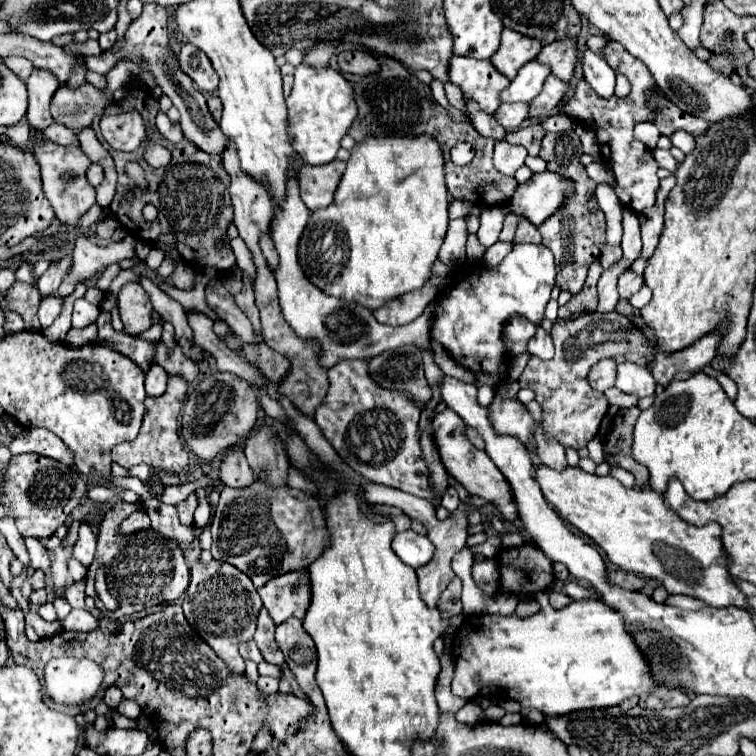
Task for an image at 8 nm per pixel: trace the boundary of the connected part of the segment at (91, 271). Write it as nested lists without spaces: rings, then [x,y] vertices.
[[[77,234],[73,240],[73,268],[69,280],[65,280],[57,288],[55,296],[67,296],[69,292],[73,292],[73,286],[77,282],[87,282],[103,272],[109,264],[117,264],[125,258],[137,258],[133,236],[127,236],[127,240],[115,242],[113,246],[97,246],[83,234]]]

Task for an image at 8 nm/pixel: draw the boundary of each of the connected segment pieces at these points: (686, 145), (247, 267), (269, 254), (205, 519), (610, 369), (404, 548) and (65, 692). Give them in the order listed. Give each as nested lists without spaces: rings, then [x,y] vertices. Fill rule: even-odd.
[[[679,130],[679,132],[675,132],[675,134],[671,136],[671,144],[677,146],[679,150],[683,150],[683,152],[687,154],[687,152],[691,152],[691,148],[695,148],[695,138],[693,138],[691,134]]]
[[[237,236],[235,240],[231,240],[231,248],[233,248],[233,254],[237,258],[237,266],[247,272],[251,278],[255,278],[255,266],[253,266],[253,260],[251,260],[251,252],[247,250],[245,242]]]
[[[261,236],[261,250],[267,258],[267,264],[271,266],[273,272],[277,272],[277,264],[279,264],[279,256],[277,256],[277,250],[273,246],[273,240],[269,236]]]
[[[199,492],[197,498],[199,498],[199,504],[195,508],[195,526],[205,528],[209,524],[209,520],[211,520],[211,506],[209,506],[207,496],[203,492]]]
[[[613,358],[599,360],[589,372],[589,384],[599,392],[613,388],[615,386],[615,368],[617,368],[617,364]]]
[[[413,530],[399,532],[393,538],[393,550],[411,568],[421,568],[435,554],[435,546],[431,544],[431,540],[427,536],[415,534]]]
[[[53,658],[45,666],[47,696],[59,704],[83,704],[103,682],[103,670],[85,658]]]

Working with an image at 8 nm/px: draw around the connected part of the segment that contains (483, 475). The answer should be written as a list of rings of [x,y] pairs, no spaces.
[[[443,410],[443,412],[435,414],[431,426],[433,426],[433,440],[435,440],[435,446],[437,446],[437,450],[439,450],[441,462],[443,462],[443,466],[447,468],[449,476],[455,478],[469,494],[481,496],[481,498],[485,498],[487,502],[499,506],[501,514],[503,514],[507,520],[515,522],[515,524],[521,528],[519,518],[517,518],[517,512],[515,512],[515,504],[513,504],[513,500],[511,500],[511,490],[509,490],[507,480],[503,478],[503,474],[499,472],[499,468],[491,462],[491,458],[487,456],[487,452],[477,450],[477,448],[469,442],[469,438],[465,436],[465,424],[463,424],[463,420],[459,420],[459,416],[455,416],[455,412]]]

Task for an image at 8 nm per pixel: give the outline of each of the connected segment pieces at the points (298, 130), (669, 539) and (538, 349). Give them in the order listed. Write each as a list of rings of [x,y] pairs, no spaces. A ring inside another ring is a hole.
[[[299,64],[295,68],[295,82],[287,98],[287,112],[293,148],[297,148],[301,158],[311,166],[323,166],[335,160],[343,136],[349,132],[353,120],[357,118],[351,86],[341,76],[341,72],[329,66],[325,70],[313,70],[305,64]]]
[[[539,464],[535,466],[535,480],[553,510],[601,546],[607,558],[625,572],[655,578],[663,582],[669,594],[689,594],[701,598],[707,606],[735,604],[747,608],[745,596],[727,574],[719,524],[709,522],[705,526],[693,526],[665,506],[663,496],[655,490],[639,492],[635,488],[625,488],[613,476],[589,474],[577,466],[555,470]]]
[[[537,326],[537,332],[529,340],[527,350],[529,350],[529,354],[533,354],[533,356],[537,356],[541,360],[551,360],[551,356],[553,356],[553,340],[551,340],[551,334],[545,332],[541,326]]]

